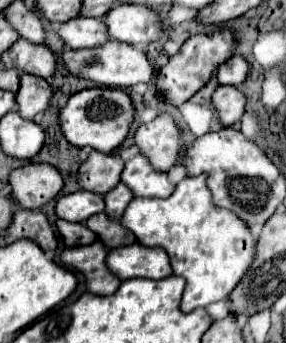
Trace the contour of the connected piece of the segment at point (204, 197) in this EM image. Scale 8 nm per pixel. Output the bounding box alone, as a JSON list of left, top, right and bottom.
[120,175,256,313]

